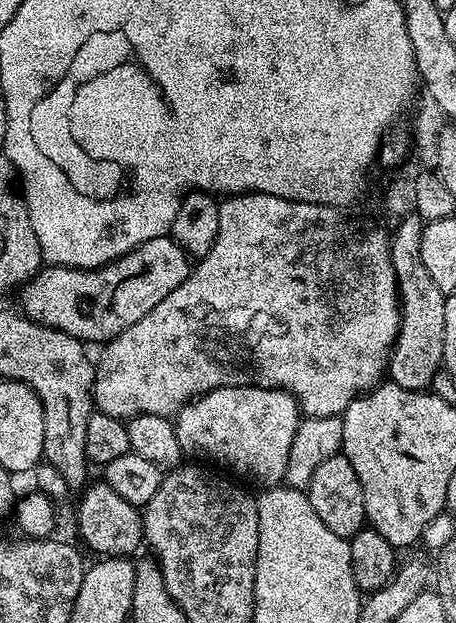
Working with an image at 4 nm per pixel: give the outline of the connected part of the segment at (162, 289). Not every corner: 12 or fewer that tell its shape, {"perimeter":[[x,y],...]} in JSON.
{"perimeter":[[172,235],[101,268],[45,266],[29,319],[86,345],[135,326],[191,271]]}

